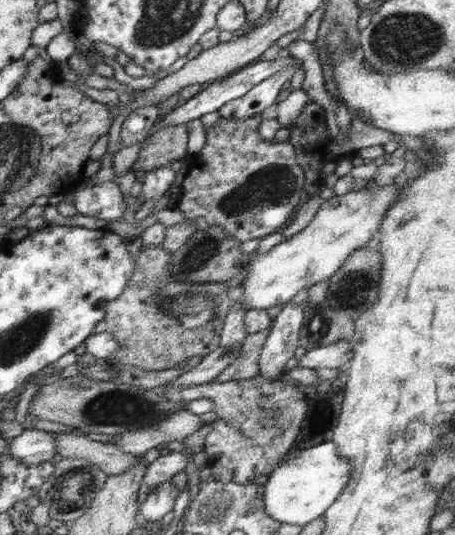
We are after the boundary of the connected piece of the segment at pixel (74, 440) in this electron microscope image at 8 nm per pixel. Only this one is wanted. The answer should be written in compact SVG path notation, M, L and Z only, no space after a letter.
M57 433L55 448L62 458L85 460L111 476L127 472L138 462L137 455L123 452L116 444L93 441L83 435Z

